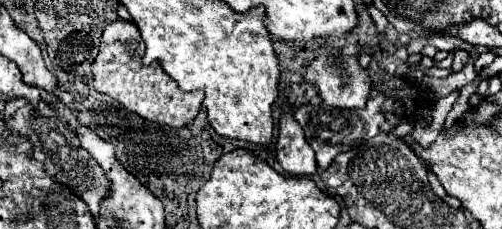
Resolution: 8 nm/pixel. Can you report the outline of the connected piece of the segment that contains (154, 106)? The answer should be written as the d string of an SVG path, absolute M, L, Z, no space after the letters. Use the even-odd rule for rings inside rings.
M126 20L110 22L102 32L100 52L92 62L94 88L102 94L112 96L126 110L142 116L144 120L166 124L172 128L182 128L182 126L190 124L196 118L196 114L200 112L204 94L200 90L182 92L178 88L178 84L162 70L162 66L158 62L144 66L142 64L144 50L146 48L142 46L138 28L132 22L126 22Z

